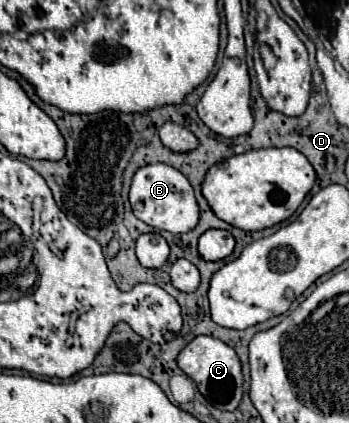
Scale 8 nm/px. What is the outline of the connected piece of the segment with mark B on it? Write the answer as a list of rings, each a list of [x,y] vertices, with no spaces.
[[[148,164],[134,174],[130,186],[130,204],[136,218],[172,234],[190,232],[192,228],[196,228],[200,218],[200,206],[188,178],[168,164]]]

